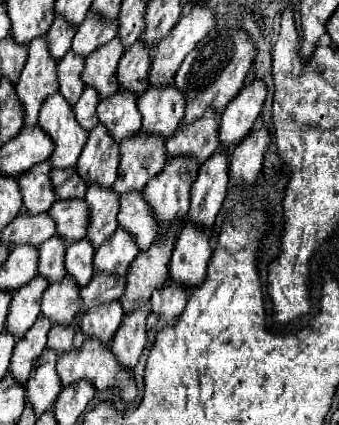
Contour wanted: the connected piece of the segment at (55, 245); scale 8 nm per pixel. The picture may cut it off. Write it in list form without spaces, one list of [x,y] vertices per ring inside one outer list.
[[[54,235],[48,241],[44,241],[40,245],[38,273],[48,277],[50,283],[58,281],[58,277],[64,277],[66,275],[64,255],[66,255],[66,241],[60,235]]]

